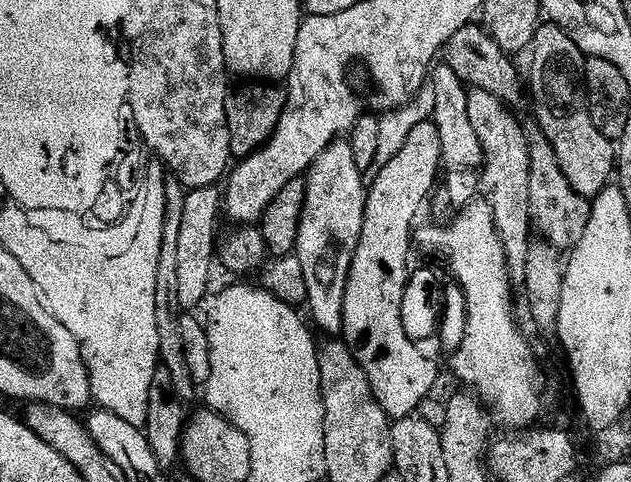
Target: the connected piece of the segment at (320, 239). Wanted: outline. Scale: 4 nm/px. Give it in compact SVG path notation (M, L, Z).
M336 140L329 144L329 148L325 148L325 152L321 152L321 156L317 156L317 160L311 165L311 169L307 171L305 175L305 181L307 184L307 191L305 192L305 204L303 205L303 215L299 221L299 235L295 241L295 248L293 254L300 258L302 271L305 274L305 283L308 288L308 298L306 302L306 309L311 309L310 321L314 323L316 327L320 326L321 329L327 333L327 336L339 336L343 333L343 305L345 304L345 288L347 287L347 277L351 271L351 265L353 264L353 256L355 250L359 247L359 241L361 240L361 232L363 231L363 217L365 216L365 208L367 207L367 190L365 189L365 182L363 186L363 178L365 178L364 171L357 168L357 164L353 161L353 148L350 141Z

